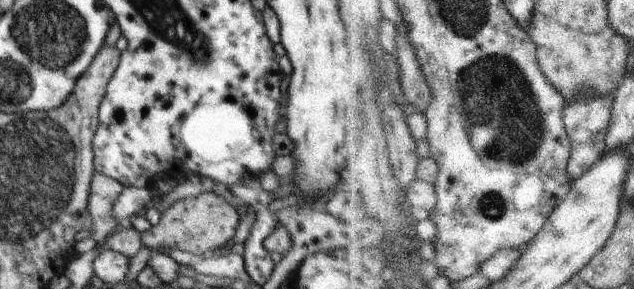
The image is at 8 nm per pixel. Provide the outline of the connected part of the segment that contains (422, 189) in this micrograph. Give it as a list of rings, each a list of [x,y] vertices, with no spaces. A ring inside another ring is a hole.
[[[418,177],[406,191],[412,204],[410,216],[417,222],[431,219],[440,199],[436,184]]]

